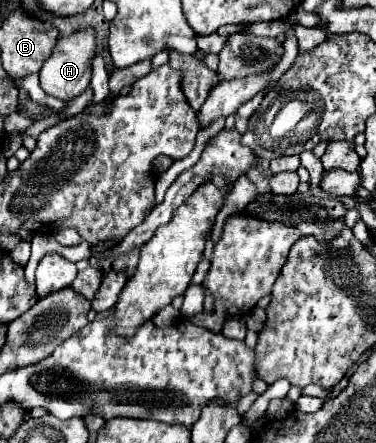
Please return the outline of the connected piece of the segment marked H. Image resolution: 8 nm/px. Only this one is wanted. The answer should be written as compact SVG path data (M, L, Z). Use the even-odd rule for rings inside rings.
M92 26L60 38L54 52L50 54L50 58L44 62L44 66L40 70L42 90L60 100L72 100L72 98L80 96L88 88L90 78L92 78L92 58L96 56L96 46L98 46L96 30Z

